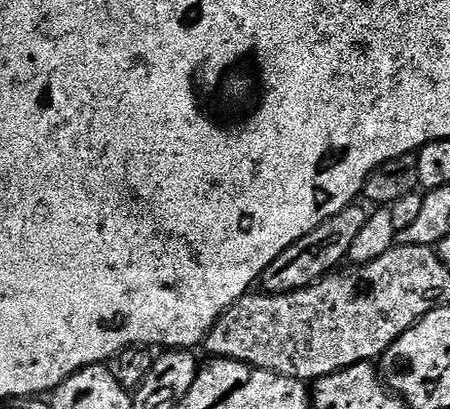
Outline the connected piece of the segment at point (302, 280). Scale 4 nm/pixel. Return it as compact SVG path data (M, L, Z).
M353 205L318 225L318 229L314 229L306 237L287 247L274 261L270 261L258 280L259 290L270 295L281 295L284 291L308 287L324 276L333 274L339 268L336 266L347 260L350 244L354 242L354 237L358 237L362 225L366 225L368 216L367 210L363 211L360 205Z

